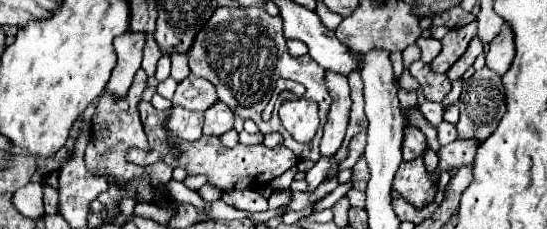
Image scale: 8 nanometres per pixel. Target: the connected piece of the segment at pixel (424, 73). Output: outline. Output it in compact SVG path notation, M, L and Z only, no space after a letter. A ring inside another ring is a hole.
M422 60L413 62L409 71L419 82L425 99L429 99L429 101L441 101L451 91L451 81L447 79L447 75L433 73L430 65Z

